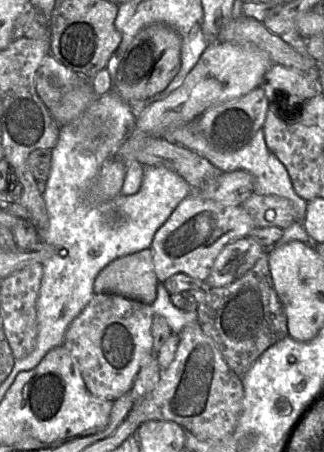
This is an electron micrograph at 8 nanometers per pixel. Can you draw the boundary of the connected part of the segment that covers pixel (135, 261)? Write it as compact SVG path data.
M152 248L120 256L96 276L94 292L114 293L151 304L156 300L158 277Z

